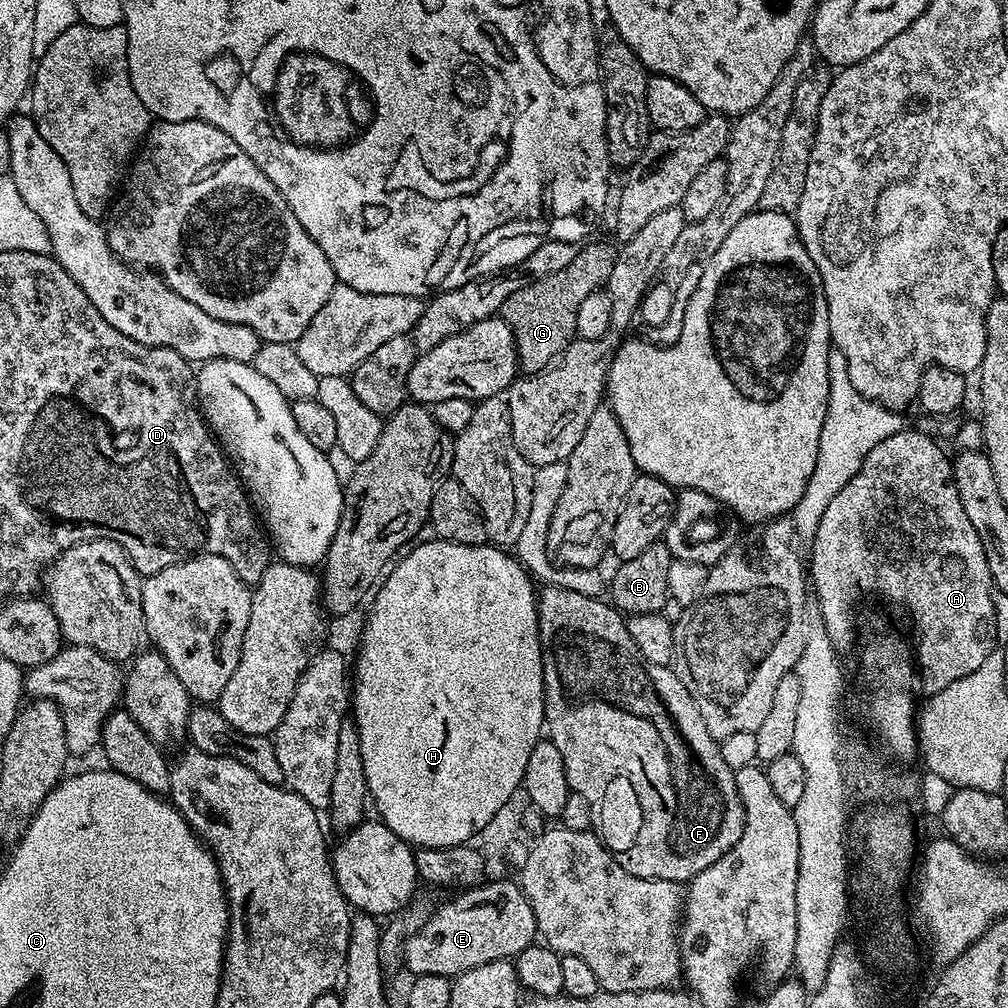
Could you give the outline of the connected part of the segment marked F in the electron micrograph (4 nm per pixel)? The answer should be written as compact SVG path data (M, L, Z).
M549 583L547 587L539 589L536 602L544 663L544 722L547 739L552 740L562 754L569 789L575 795L582 797L586 806L590 806L591 831L599 836L600 841L608 847L608 851L616 857L616 861L630 874L651 880L677 882L693 880L698 873L706 870L706 866L718 862L718 858L722 858L722 854L726 854L726 850L730 850L734 842L742 838L744 807L742 798L738 794L736 773L730 766L726 766L722 758L720 741L713 738L710 730L706 730L706 722L702 722L702 714L690 690L686 690L686 686L676 677L671 667L663 668L642 658L642 650L638 650L638 646L634 646L634 638L630 638L625 617L611 603L594 596L577 594L575 590L566 590L554 583Z

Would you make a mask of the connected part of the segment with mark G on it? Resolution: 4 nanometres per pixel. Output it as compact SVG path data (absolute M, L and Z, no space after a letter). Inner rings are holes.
M604 240L598 241L597 244L592 243L585 243L577 251L570 266L554 274L546 274L546 278L530 280L518 290L514 290L500 308L498 313L500 319L510 326L514 334L516 359L521 373L543 372L549 365L563 357L572 341L577 339L578 306L582 306L582 301L591 292L603 289L607 285L610 270L614 270L617 245L607 244Z

